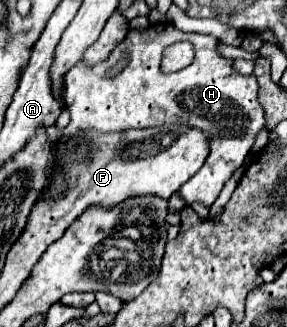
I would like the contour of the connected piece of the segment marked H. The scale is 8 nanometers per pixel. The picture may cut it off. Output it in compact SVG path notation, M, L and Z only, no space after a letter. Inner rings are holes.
M158 23L146 31L130 29L126 39L112 51L112 55L94 67L86 67L80 61L72 71L66 73L64 103L70 111L70 122L63 130L62 141L76 135L78 129L100 129L100 131L122 131L142 129L160 125L188 125L204 131L210 137L210 155L200 171L188 179L178 195L186 205L202 203L210 207L224 183L242 167L248 157L256 135L266 129L264 109L258 101L258 83L254 75L240 75L230 65L230 59L220 57L216 51L218 39L198 33L182 33L170 23ZM179 41L190 41L196 51L196 59L190 67L178 73L162 73L160 61L166 47ZM120 53L128 55L126 67L118 75L108 75L110 67L120 61Z

